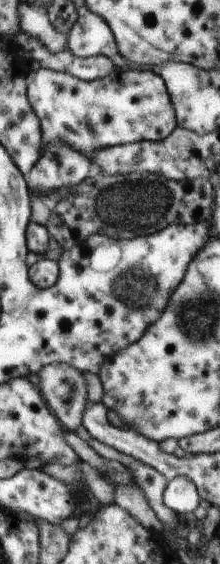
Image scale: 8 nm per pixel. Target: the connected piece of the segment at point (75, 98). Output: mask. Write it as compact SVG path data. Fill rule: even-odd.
M42 68L38 71L29 71L25 79L25 90L28 92L27 97L37 115L40 119L41 127L43 127L43 149L41 153L44 152L45 147L51 145L52 143L61 142L61 144L66 144L67 146L73 148L73 127L75 127L75 148L74 151L77 151L79 154L82 154L87 160L91 161L92 156L96 154L98 150L105 150L109 147L124 145L124 144L135 144L138 142L157 142L169 137L173 134L173 131L179 126L176 121L176 111L175 105L172 104L171 95L169 95L167 85L164 83L164 79L159 75L159 73L151 71L120 71L116 69L108 77L84 81L78 79L76 76L64 73L64 72L55 72L49 68Z

